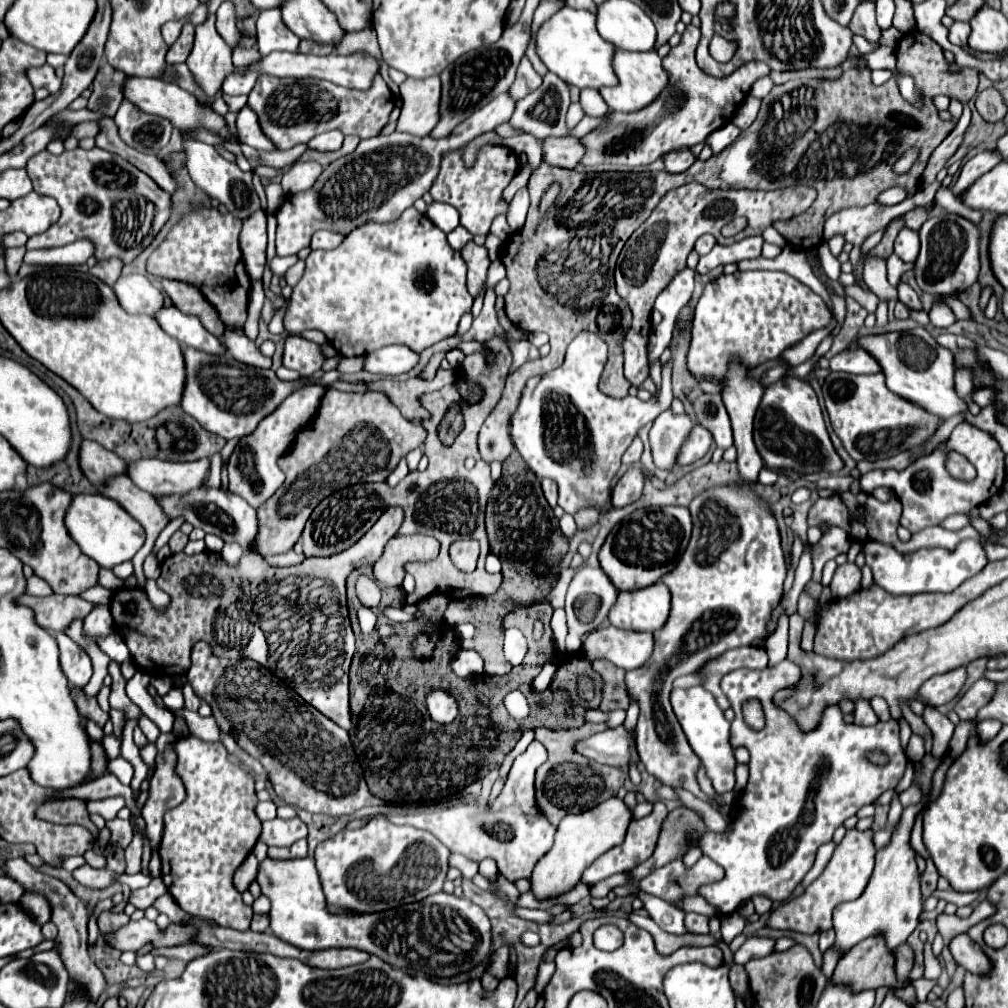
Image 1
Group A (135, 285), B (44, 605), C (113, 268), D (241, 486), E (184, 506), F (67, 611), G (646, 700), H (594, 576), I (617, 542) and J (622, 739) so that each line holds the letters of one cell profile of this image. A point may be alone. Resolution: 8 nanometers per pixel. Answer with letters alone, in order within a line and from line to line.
A
B F
C
D
E
G
H
I
J

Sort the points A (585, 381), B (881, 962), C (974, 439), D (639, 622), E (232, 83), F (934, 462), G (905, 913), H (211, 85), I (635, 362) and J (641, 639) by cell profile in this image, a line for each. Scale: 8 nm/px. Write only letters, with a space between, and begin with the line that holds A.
A
B
C F
D
E
G
H
I
J

